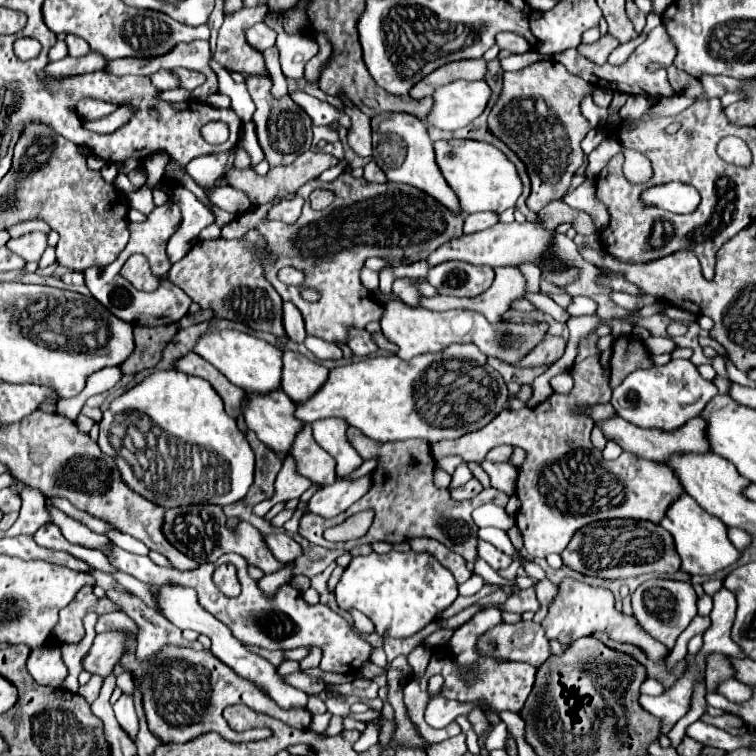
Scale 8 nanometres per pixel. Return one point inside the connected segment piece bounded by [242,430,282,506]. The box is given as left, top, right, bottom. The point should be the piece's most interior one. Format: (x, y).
(268, 464)

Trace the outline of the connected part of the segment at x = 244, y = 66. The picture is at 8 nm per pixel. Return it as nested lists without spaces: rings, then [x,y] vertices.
[[[256,6],[256,8],[244,8],[234,16],[226,16],[224,18],[226,26],[222,26],[218,32],[216,52],[212,56],[214,62],[222,64],[226,70],[232,72],[252,72],[252,74],[266,72],[262,54],[252,50],[246,44],[244,36],[244,32],[256,22],[262,22],[266,14],[268,6]]]

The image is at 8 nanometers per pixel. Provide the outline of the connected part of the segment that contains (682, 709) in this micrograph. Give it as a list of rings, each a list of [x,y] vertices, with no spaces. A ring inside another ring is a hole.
[[[688,666],[684,678],[680,678],[672,690],[666,690],[660,696],[640,694],[642,708],[654,714],[656,718],[664,720],[664,734],[668,734],[670,728],[688,712],[692,698],[692,684],[694,684],[694,668]]]

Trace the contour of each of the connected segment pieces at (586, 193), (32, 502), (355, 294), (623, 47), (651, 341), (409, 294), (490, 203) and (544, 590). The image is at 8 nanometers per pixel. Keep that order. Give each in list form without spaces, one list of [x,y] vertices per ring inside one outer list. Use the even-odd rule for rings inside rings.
[[[586,178],[576,190],[566,194],[562,202],[566,202],[574,210],[588,213],[593,221],[597,221],[597,229],[605,228],[609,224],[610,215],[606,207],[594,196],[594,178]]]
[[[24,484],[22,488],[22,510],[20,510],[20,518],[16,520],[16,524],[10,528],[8,536],[18,536],[18,534],[34,534],[42,524],[52,522],[52,518],[48,516],[48,512],[44,510],[44,496],[42,492],[38,492],[38,488],[30,488],[28,484]]]
[[[340,174],[334,182],[310,180],[302,186],[304,208],[296,224],[286,226],[278,220],[268,220],[266,214],[272,204],[258,206],[252,214],[242,214],[234,222],[221,229],[221,238],[240,239],[248,230],[256,228],[266,236],[274,256],[274,262],[266,268],[266,276],[282,300],[292,302],[304,316],[306,334],[322,338],[326,342],[346,344],[350,328],[366,328],[368,322],[382,318],[382,304],[360,282],[360,260],[368,256],[384,258],[390,264],[414,264],[424,260],[438,246],[460,238],[464,220],[452,214],[448,208],[438,204],[434,198],[408,184],[372,184],[364,178],[352,178],[350,174]],[[316,188],[328,188],[336,192],[336,200],[324,210],[314,212],[308,204],[308,196]],[[284,266],[294,266],[306,274],[304,288],[312,288],[320,294],[318,302],[308,302],[302,298],[304,288],[286,286],[278,280],[278,270]]]
[[[640,34],[640,36],[638,36],[634,42],[620,44],[620,46],[618,46],[618,48],[616,48],[616,50],[610,54],[608,62],[610,62],[610,64],[622,64],[622,62],[624,62],[624,60],[626,60],[626,58],[632,54],[632,50],[634,50],[634,48],[636,48],[636,46],[638,46],[638,44],[644,40],[644,38],[646,38],[646,36],[644,36],[644,34]]]
[[[650,336],[644,344],[646,344],[646,350],[650,354],[670,354],[674,350],[674,342],[670,338],[654,338],[654,336]]]
[[[398,278],[394,284],[392,284],[392,292],[396,296],[400,296],[406,304],[420,304],[420,300],[424,298],[418,290],[418,284],[420,282],[426,282],[426,278]]]
[[[438,140],[434,142],[434,152],[448,186],[460,198],[460,206],[466,214],[486,210],[500,214],[506,208],[516,206],[516,200],[522,194],[522,180],[516,166],[492,144],[482,140]]]
[[[550,580],[536,582],[536,596],[538,596],[538,602],[540,602],[540,610],[535,613],[533,622],[540,624],[547,614],[548,604],[552,604],[554,596],[558,596],[558,586],[552,584]]]

